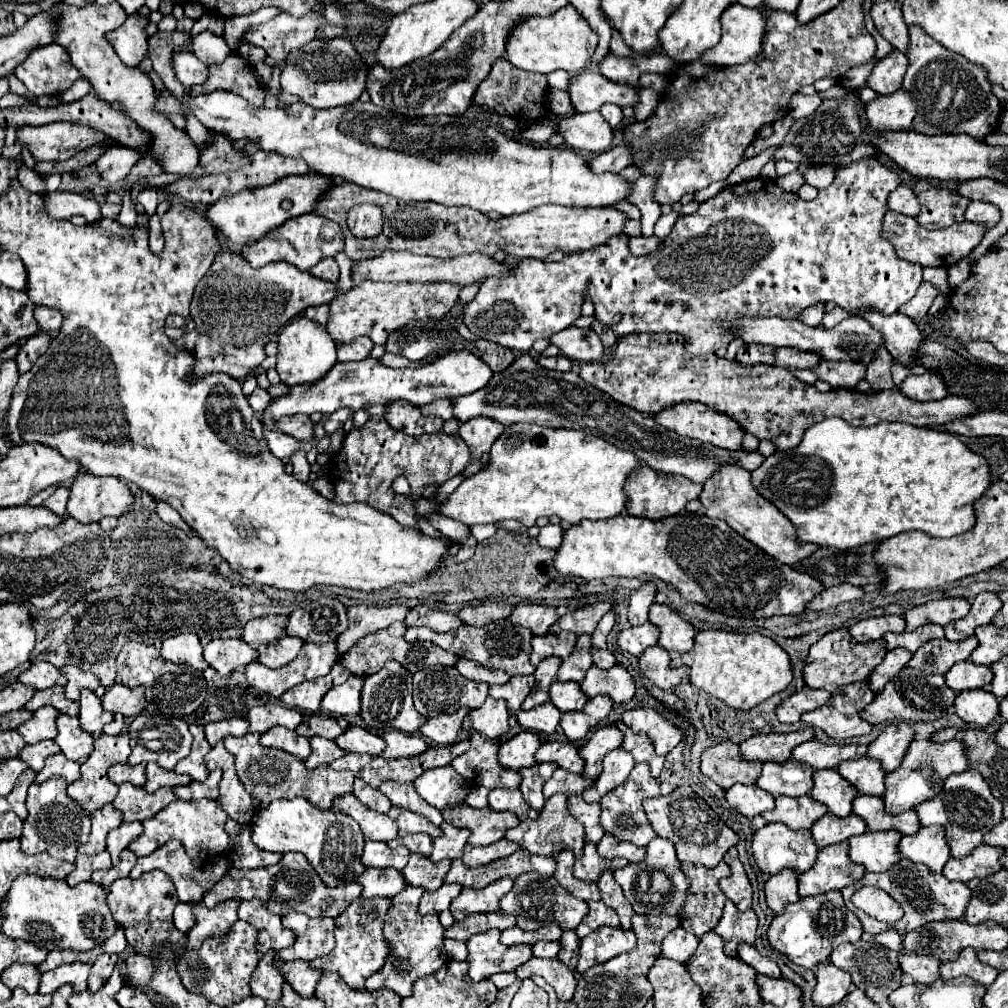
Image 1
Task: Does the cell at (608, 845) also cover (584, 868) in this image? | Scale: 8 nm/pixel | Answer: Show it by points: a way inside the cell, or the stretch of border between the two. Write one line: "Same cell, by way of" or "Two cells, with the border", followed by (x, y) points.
Two cells, with the border (597, 844), (597, 851), (600, 853), (601, 857), (604, 857), (605, 859), (616, 859), (619, 857), (624, 857), (627, 861), (630, 862)

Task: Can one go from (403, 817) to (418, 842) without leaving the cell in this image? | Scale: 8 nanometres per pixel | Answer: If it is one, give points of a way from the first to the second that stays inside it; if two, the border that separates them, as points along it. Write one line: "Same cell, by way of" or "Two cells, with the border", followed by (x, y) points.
Two cells, with the border (398, 836), (406, 837), (407, 835), (412, 835), (413, 833), (426, 833), (427, 835), (430, 835), (433, 838)

